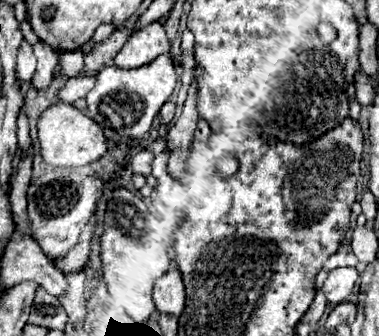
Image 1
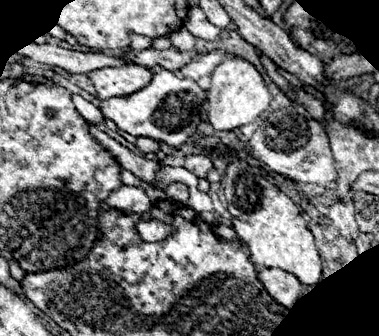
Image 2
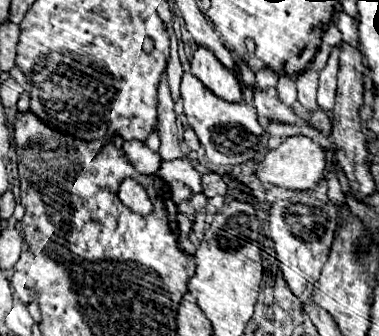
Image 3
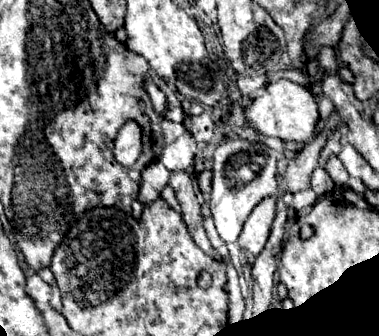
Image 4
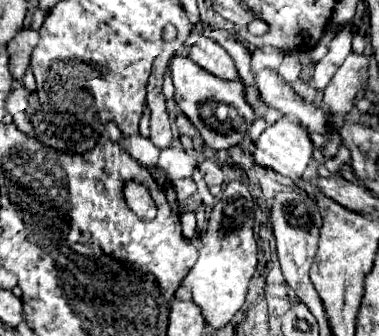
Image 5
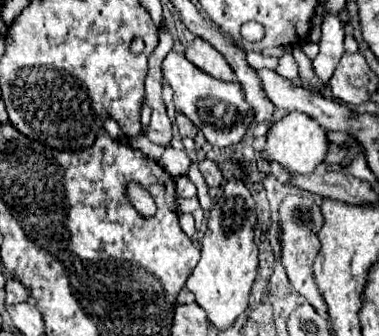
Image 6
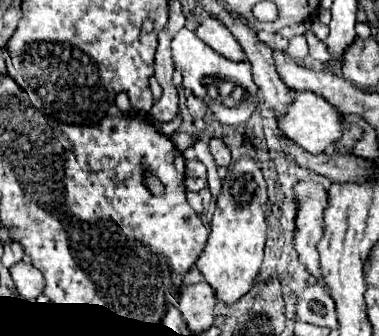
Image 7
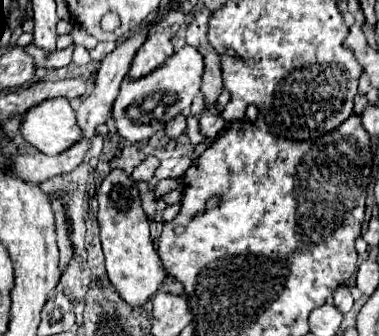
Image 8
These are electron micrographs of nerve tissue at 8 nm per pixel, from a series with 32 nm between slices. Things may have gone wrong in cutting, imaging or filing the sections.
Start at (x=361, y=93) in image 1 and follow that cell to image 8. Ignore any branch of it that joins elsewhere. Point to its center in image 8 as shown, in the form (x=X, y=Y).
(x=374, y=119)

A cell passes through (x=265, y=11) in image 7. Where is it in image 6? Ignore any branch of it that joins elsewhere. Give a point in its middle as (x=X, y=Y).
(x=252, y=31)

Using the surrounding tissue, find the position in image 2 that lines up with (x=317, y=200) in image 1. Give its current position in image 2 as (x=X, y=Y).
(x=107, y=315)

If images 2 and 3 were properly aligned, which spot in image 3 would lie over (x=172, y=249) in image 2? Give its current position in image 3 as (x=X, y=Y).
(x=131, y=221)

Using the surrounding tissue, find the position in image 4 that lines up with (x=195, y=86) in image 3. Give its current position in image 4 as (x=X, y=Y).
(x=234, y=225)

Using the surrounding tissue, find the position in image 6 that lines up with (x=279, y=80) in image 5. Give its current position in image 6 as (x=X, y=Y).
(x=279, y=79)

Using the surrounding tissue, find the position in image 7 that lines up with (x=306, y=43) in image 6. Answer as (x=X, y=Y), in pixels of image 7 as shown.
(x=318, y=24)

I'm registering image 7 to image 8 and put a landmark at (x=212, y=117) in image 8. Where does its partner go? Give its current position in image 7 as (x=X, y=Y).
(x=163, y=102)

